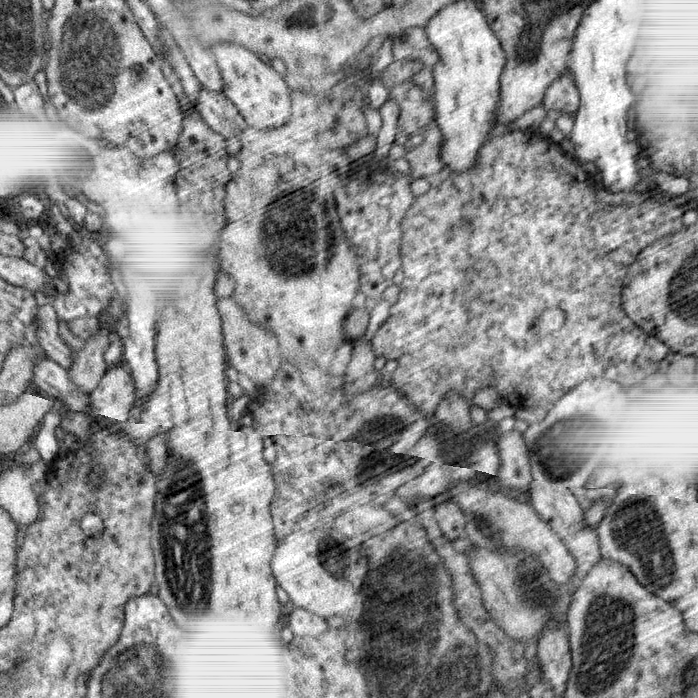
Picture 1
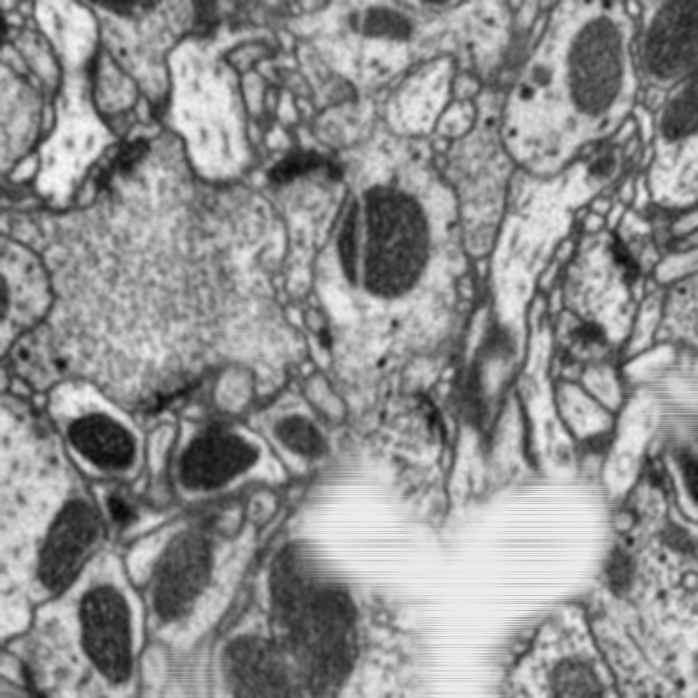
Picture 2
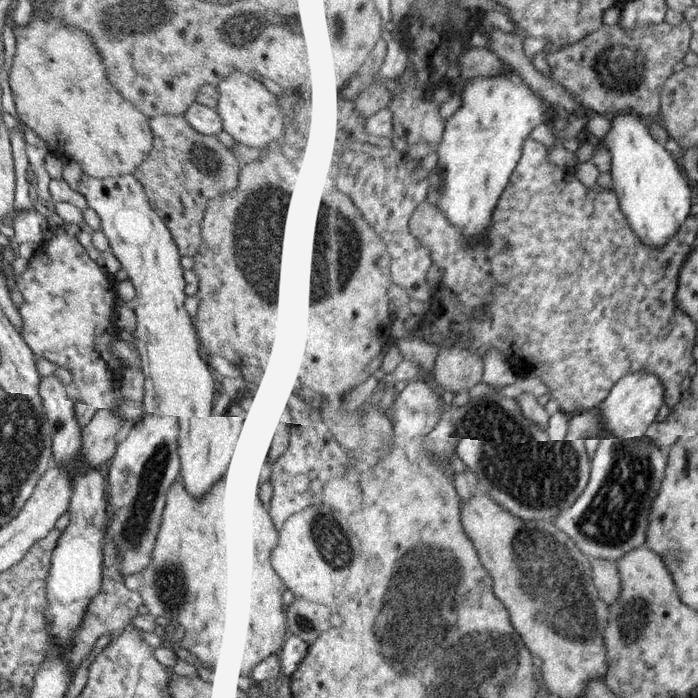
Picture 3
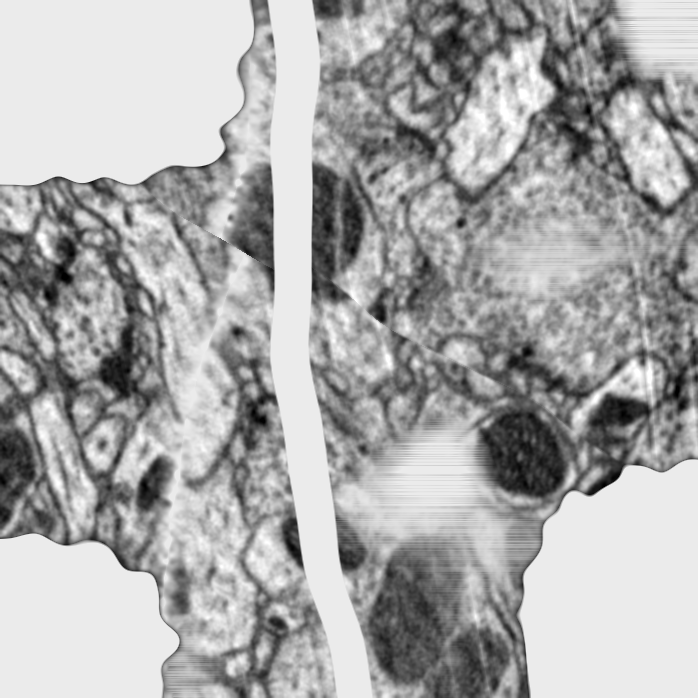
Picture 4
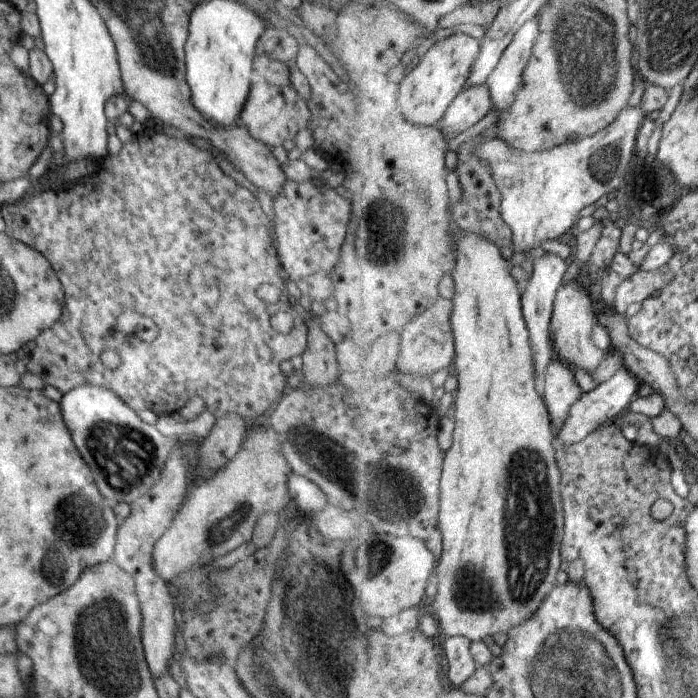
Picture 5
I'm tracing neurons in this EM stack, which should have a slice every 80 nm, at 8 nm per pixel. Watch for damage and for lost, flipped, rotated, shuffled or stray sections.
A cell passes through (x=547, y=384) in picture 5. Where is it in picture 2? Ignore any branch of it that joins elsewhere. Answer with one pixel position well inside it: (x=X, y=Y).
(x=583, y=414)

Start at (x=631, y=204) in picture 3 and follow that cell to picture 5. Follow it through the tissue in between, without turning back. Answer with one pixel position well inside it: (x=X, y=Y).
(x=83, y=62)

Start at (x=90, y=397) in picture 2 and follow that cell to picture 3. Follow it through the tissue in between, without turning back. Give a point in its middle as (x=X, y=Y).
(x=633, y=406)

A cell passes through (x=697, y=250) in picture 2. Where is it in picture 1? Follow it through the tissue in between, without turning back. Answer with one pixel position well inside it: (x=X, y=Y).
(x=16, y=271)

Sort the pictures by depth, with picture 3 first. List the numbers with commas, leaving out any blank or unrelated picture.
3, 4, 2, 1, 5

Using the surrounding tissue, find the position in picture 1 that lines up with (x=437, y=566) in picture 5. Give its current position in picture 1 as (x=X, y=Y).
(x=276, y=569)

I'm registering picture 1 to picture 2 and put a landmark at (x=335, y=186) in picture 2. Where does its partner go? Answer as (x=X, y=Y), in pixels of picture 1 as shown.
(x=346, y=183)

